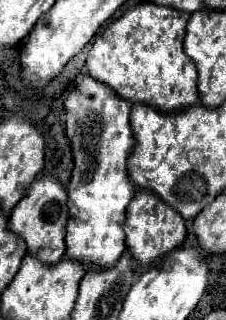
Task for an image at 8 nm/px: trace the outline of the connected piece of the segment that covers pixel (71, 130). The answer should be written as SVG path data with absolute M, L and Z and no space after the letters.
M89 74L75 80L65 100L65 134L73 154L73 170L67 186L69 222L65 256L85 266L109 268L125 250L125 208L133 198L133 182L127 170L127 160L135 148L129 126L131 106L129 100L121 100L107 84L101 84Z

